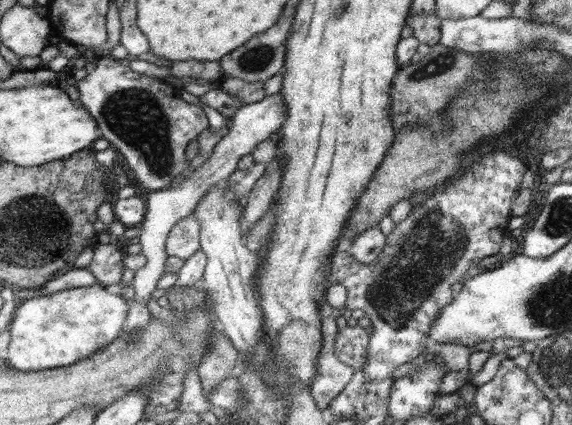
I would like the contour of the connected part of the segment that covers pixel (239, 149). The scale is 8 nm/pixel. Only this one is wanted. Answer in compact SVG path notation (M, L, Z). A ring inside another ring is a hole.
M281 92L275 95L266 95L261 101L252 104L243 104L237 111L229 126L229 131L217 142L209 158L202 167L191 172L180 185L170 189L151 191L145 201L145 216L139 225L141 254L147 258L147 263L135 271L132 281L135 289L135 302L128 309L128 316L123 331L126 336L137 333L144 328L151 319L148 303L151 293L157 289L157 281L165 275L165 264L168 258L166 252L166 239L169 232L178 221L185 219L197 209L199 201L212 187L218 186L223 180L237 171L238 161L252 151L265 140L269 140L271 133L275 133L283 125L286 118L285 100Z

